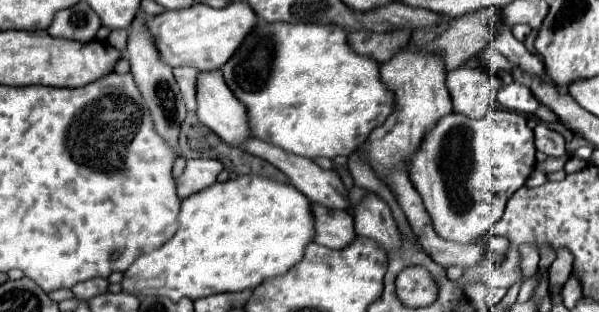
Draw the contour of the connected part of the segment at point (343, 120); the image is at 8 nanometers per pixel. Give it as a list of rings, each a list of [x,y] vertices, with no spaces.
[[[263,19],[243,39],[235,55],[223,65],[227,87],[249,111],[251,131],[289,153],[317,159],[351,155],[365,143],[375,127],[381,127],[395,107],[393,93],[379,79],[379,63],[367,55],[355,53],[349,45],[347,31],[329,23],[267,23]]]

